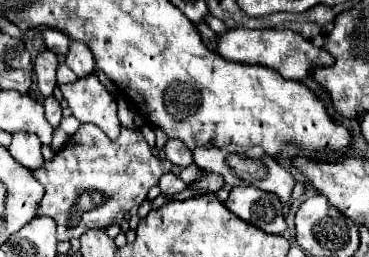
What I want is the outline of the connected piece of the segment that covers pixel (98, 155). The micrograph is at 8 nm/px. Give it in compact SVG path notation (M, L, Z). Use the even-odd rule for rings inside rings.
M80 125L52 161L34 171L34 177L44 185L46 193L36 209L36 215L50 215L58 223L58 241L82 237L88 229L108 229L124 221L124 215L136 205L140 207L148 189L158 185L160 177L172 169L168 159L152 155L140 131L122 125L120 137L112 141L96 125ZM102 193L104 201L96 203L94 195Z

